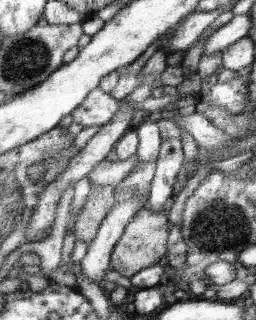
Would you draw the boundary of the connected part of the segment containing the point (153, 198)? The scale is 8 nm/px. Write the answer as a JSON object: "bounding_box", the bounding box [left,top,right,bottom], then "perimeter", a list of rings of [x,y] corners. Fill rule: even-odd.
{"bounding_box":[145,139,184,212],"perimeter":[[[163,139],[155,163],[155,177],[149,185],[145,208],[160,212],[165,209],[168,200],[175,197],[174,185],[184,165],[182,140]]]}

